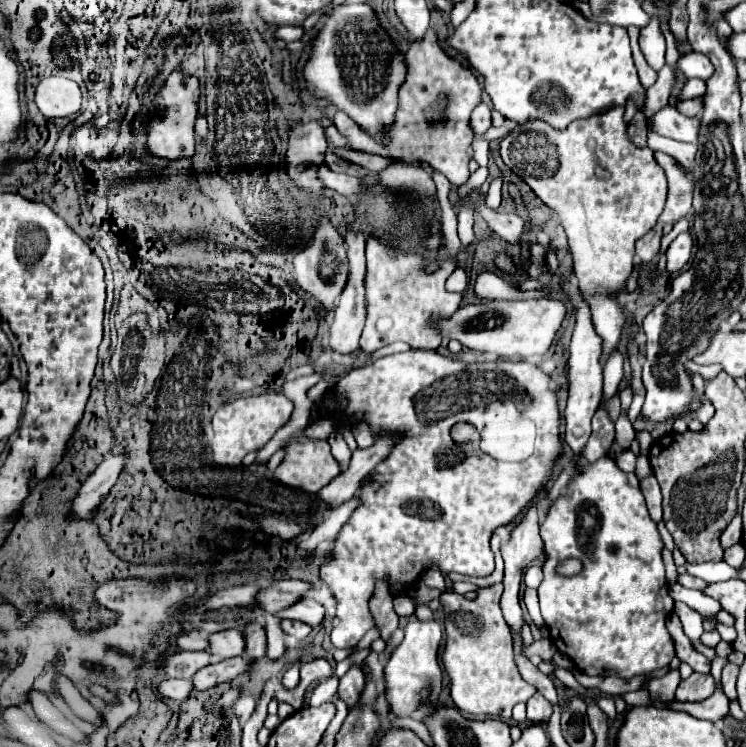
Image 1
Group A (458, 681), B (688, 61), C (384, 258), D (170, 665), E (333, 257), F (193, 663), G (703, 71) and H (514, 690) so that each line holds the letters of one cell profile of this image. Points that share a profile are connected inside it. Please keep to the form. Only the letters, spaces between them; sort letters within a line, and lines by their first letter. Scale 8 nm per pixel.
A H
B G
C
D F
E

